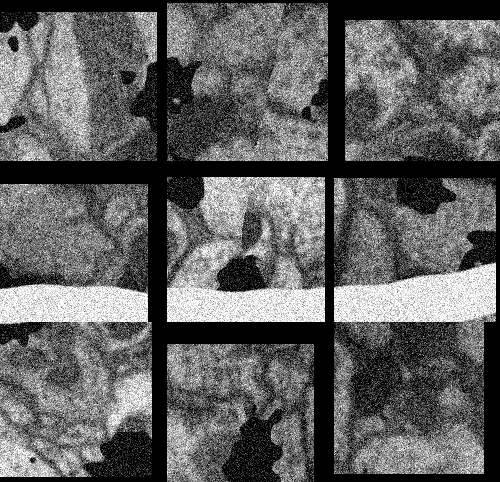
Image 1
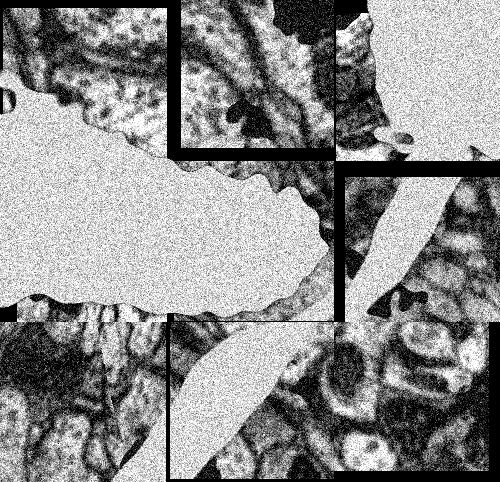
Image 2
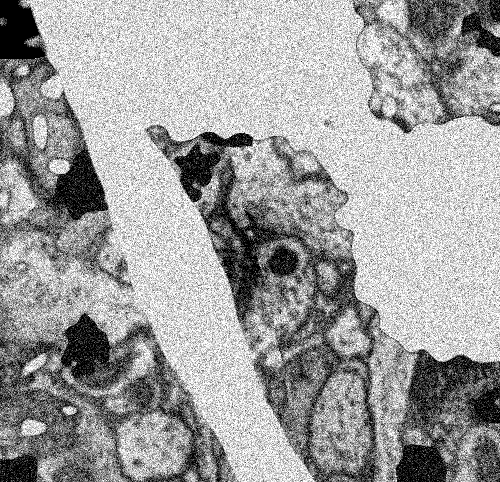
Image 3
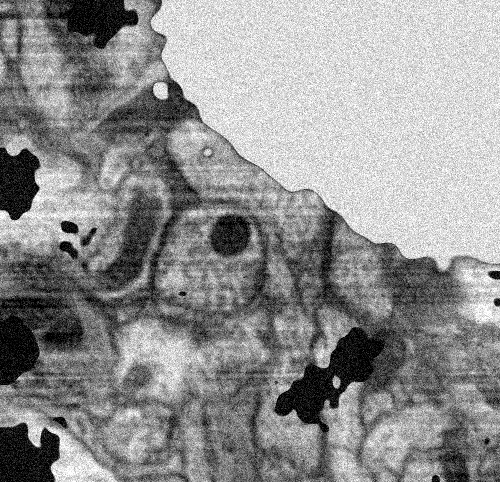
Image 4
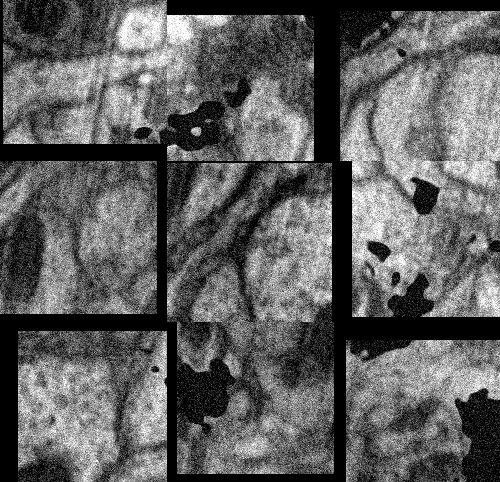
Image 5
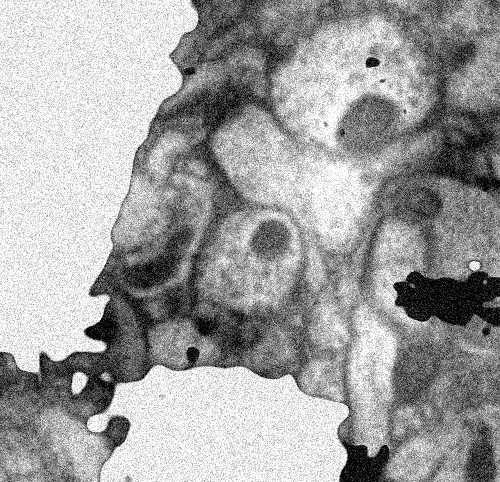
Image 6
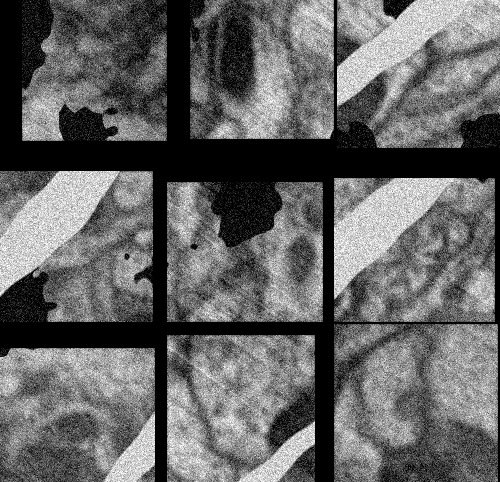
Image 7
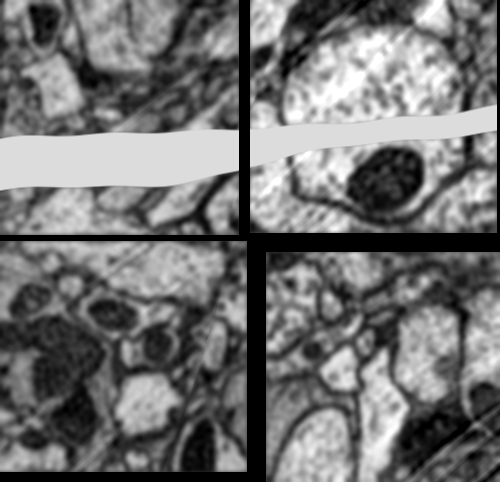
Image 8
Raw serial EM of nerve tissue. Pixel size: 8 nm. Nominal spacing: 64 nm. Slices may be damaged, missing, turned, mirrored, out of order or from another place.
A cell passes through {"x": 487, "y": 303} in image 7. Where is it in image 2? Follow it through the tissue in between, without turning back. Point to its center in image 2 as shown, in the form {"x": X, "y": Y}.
{"x": 146, "y": 328}

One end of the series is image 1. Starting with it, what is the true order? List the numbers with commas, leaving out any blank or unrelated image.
1, 4, 6, 3, 8, 7, 5, 2

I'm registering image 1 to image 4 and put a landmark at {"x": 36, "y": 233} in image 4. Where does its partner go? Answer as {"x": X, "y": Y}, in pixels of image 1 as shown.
{"x": 38, "y": 253}

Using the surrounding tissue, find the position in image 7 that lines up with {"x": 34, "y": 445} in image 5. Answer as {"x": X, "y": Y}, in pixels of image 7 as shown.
{"x": 298, "y": 382}

